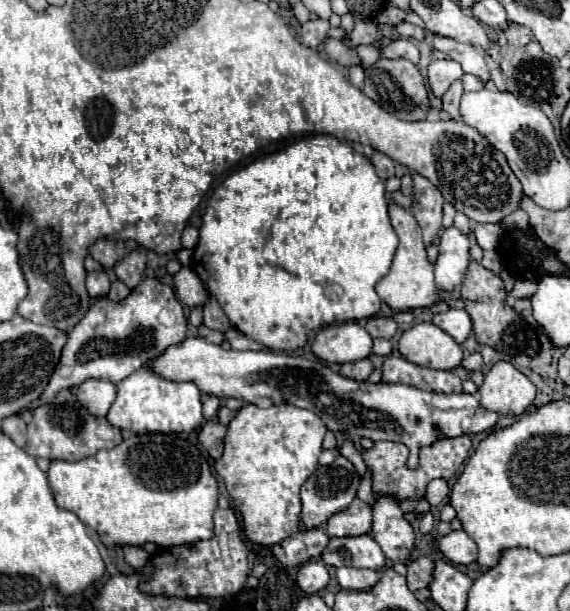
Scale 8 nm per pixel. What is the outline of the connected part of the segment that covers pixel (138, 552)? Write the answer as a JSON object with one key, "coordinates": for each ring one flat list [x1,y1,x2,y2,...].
{"coordinates":[[124,546,122,549,124,552,125,561,133,569,142,568,151,558,151,555,142,547]]}

